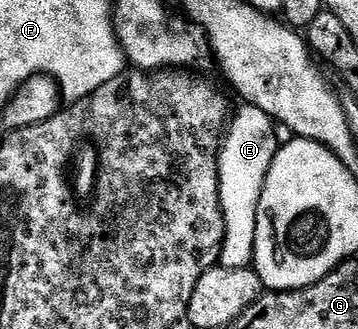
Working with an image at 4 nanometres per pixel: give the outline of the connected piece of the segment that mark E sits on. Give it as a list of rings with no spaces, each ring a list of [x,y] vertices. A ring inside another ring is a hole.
[[[242,106],[233,113],[228,127],[220,140],[218,149],[218,185],[220,186],[220,202],[224,214],[224,242],[222,243],[221,267],[248,268],[254,263],[254,239],[256,238],[256,214],[260,206],[260,194],[264,190],[264,182],[268,170],[272,166],[275,154],[278,153],[280,141],[275,120],[264,110],[256,106]]]

